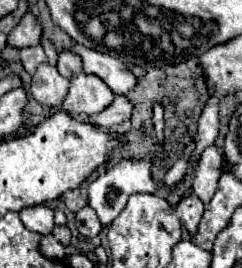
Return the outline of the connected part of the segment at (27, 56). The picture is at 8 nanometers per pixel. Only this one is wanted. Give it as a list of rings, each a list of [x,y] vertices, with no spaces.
[[[37,44],[37,46],[31,46],[31,48],[23,48],[23,50],[21,50],[21,62],[23,62],[23,68],[25,68],[29,74],[33,74],[39,64],[47,62],[47,56],[45,56],[45,52],[43,52],[43,46]]]

